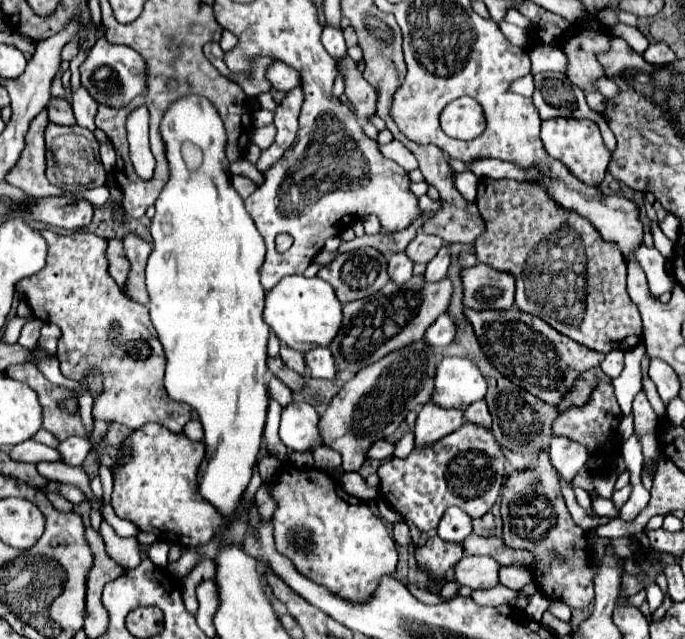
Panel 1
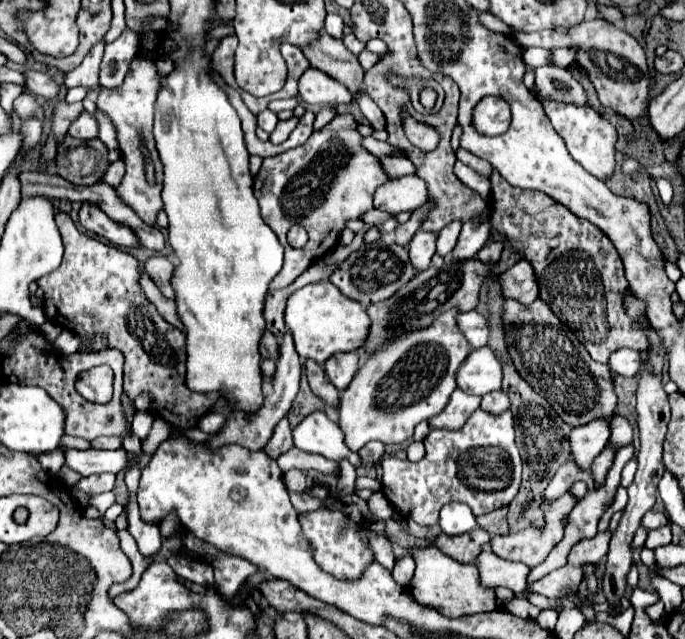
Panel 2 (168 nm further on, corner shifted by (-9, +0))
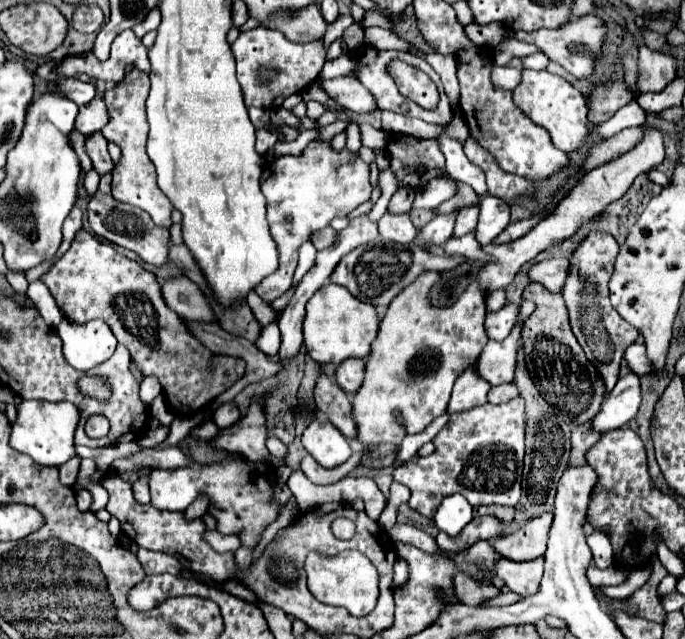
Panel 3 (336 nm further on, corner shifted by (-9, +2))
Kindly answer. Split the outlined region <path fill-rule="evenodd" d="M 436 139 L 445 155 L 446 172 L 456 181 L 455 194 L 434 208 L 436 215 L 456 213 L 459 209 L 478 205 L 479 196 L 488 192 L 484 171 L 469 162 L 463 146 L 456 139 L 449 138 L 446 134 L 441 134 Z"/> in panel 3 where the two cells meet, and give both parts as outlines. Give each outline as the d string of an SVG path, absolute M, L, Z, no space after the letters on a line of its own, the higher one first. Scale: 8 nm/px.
M441 134L438 139L441 152L445 155L446 172L453 181L462 182L462 184L470 185L474 192L480 196L488 192L485 173L473 162L469 162L465 156L463 146L454 138L449 138L446 134Z
M456 182L455 194L450 196L448 201L438 204L434 211L437 216L456 213L459 209L478 205L480 203L479 196L478 193L474 192L474 189L470 188L470 185Z

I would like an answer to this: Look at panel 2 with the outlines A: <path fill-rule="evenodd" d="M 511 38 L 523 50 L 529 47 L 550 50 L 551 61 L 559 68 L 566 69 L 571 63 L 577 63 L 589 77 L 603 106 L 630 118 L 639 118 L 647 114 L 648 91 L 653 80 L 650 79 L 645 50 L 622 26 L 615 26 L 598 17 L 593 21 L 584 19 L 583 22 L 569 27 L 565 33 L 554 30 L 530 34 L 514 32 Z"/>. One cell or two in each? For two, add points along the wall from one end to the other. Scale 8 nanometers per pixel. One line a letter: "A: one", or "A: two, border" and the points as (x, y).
A: two, border (550, 50), (554, 47), (572, 48), (574, 50), (574, 61)

